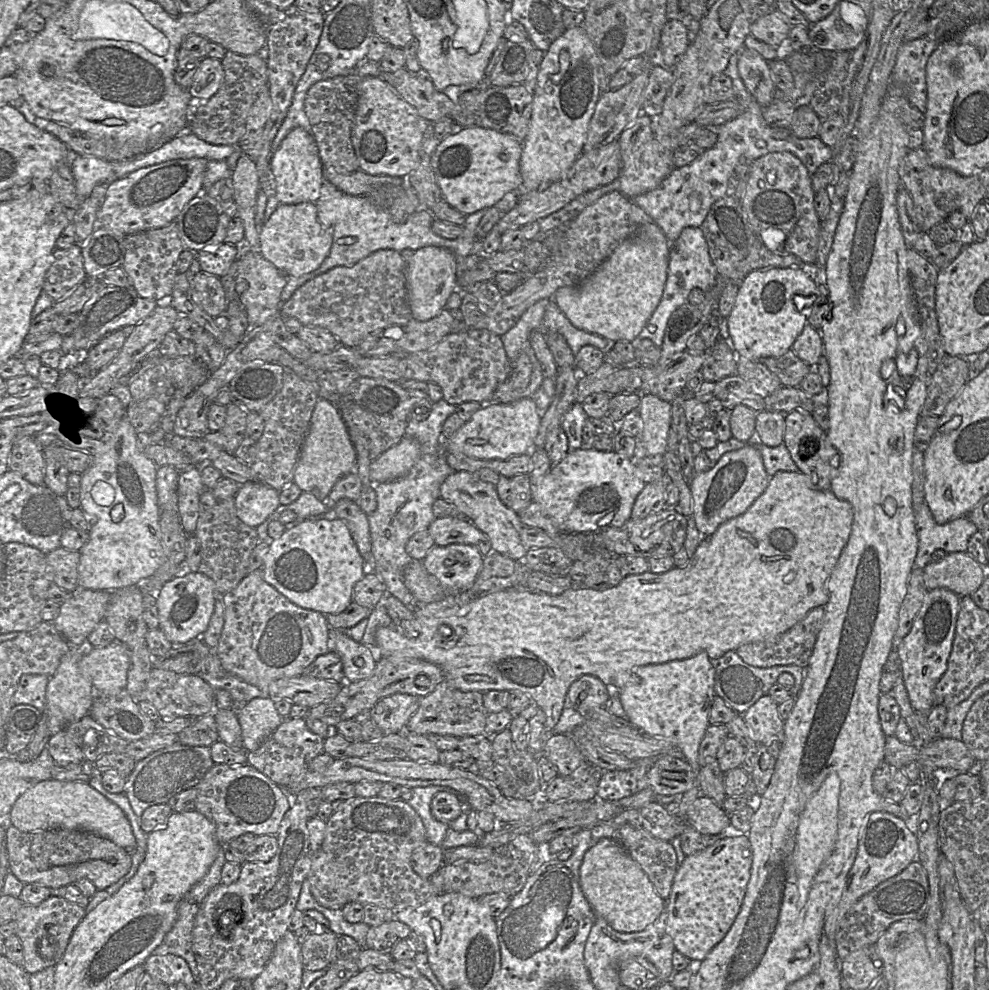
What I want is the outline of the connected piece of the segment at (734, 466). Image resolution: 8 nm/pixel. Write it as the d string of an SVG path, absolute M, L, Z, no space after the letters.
M753 443L725 453L714 468L696 474L691 484L693 517L697 529L707 537L713 535L724 522L745 513L764 493L770 479L761 452Z

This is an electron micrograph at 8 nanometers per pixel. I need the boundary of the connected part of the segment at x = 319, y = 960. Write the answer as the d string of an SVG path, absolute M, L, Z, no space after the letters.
M333 931L310 933L301 944L304 970L317 971L327 969L333 963L338 935Z

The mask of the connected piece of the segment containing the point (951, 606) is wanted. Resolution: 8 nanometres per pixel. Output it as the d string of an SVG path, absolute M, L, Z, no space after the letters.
M937 588L929 590L909 633L897 641L895 649L908 698L915 711L928 713L935 705L934 689L947 669L959 612L960 597L954 592Z

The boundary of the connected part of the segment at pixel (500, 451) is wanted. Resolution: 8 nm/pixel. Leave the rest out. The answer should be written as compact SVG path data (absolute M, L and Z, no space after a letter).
M522 397L510 403L482 405L457 432L444 443L447 452L460 452L479 460L507 460L530 453L538 434L541 414L530 397Z

